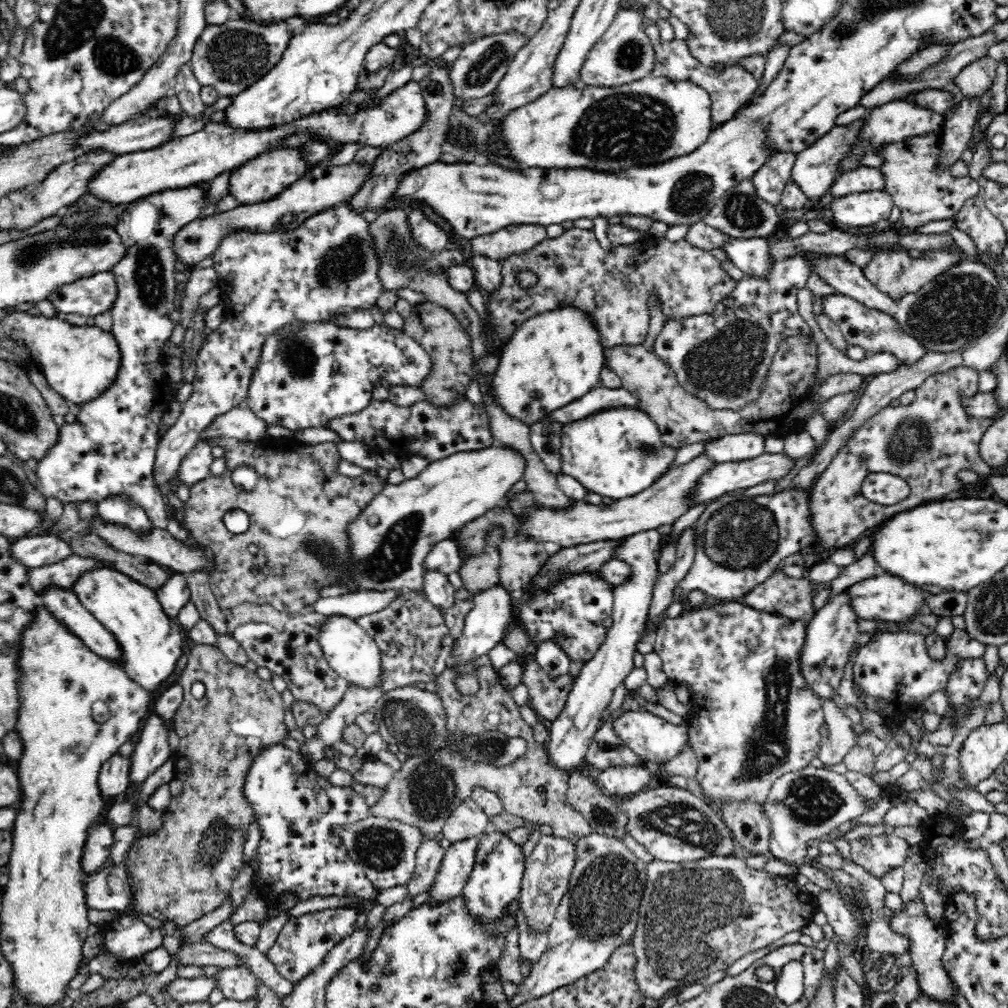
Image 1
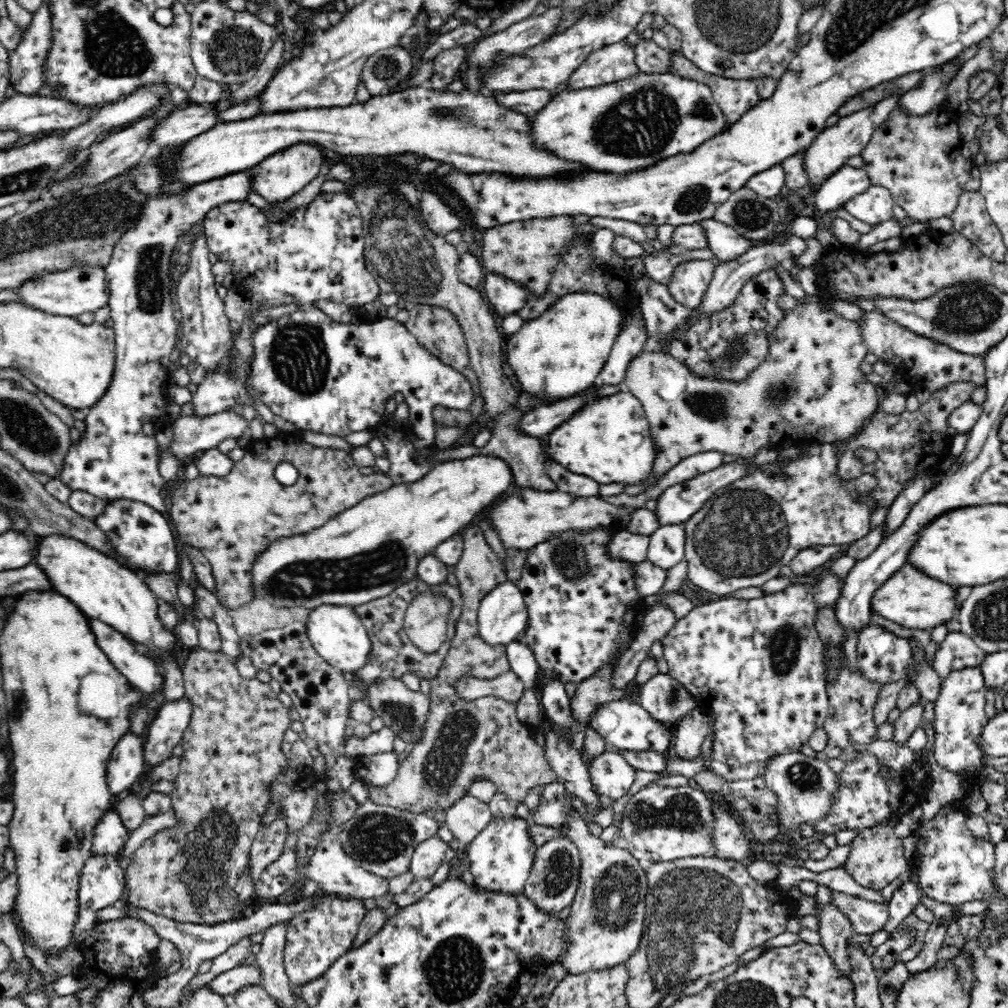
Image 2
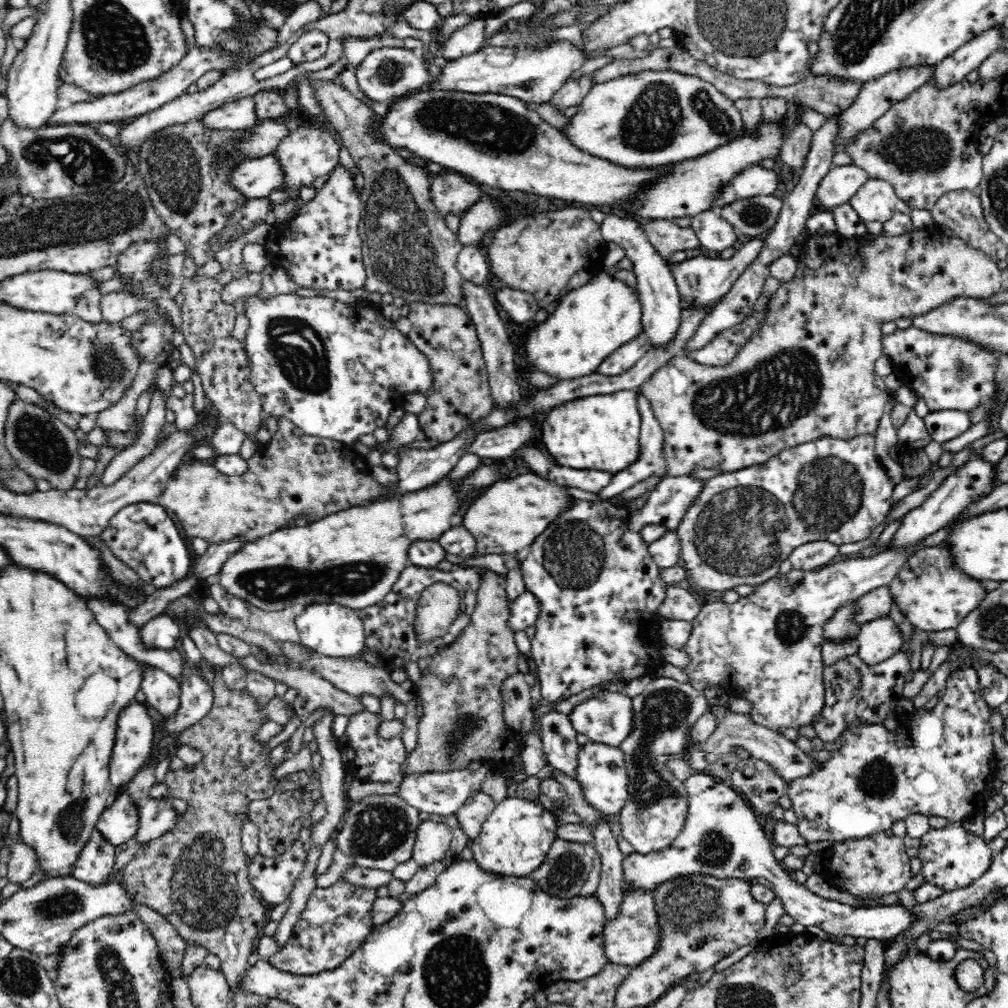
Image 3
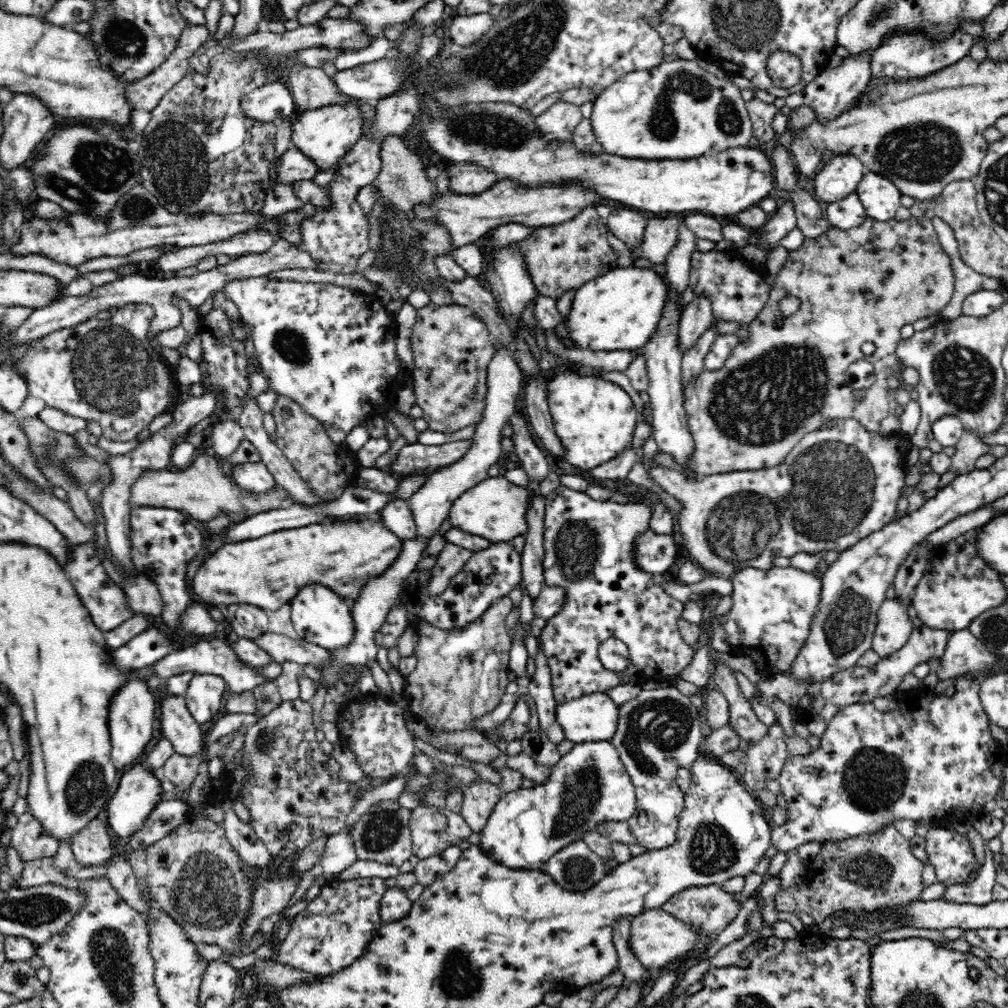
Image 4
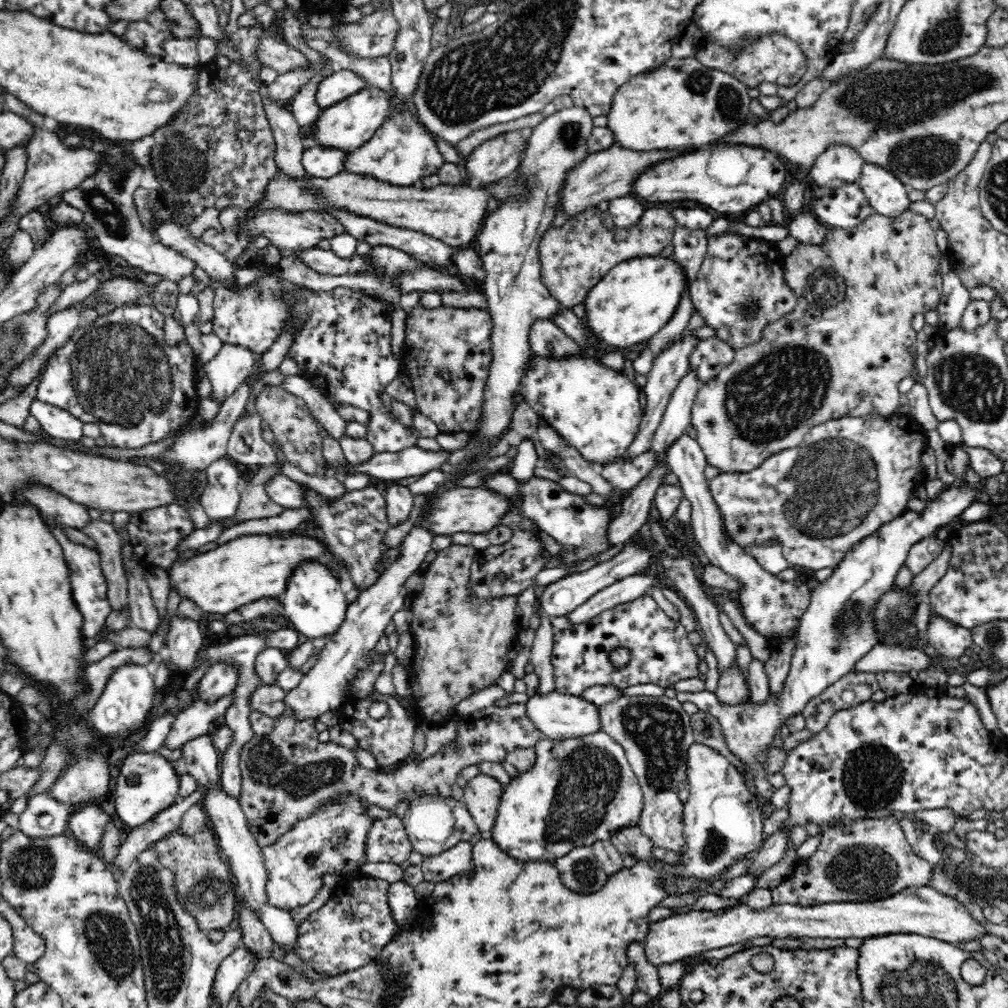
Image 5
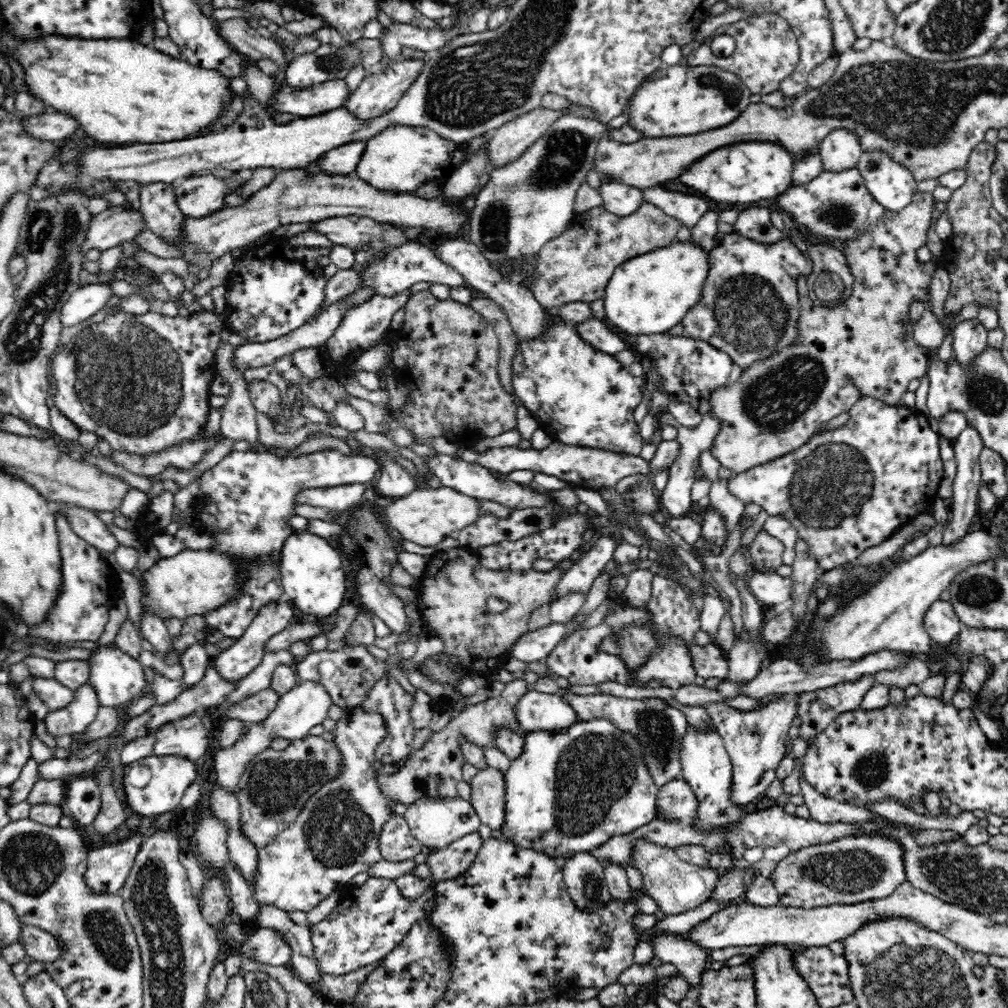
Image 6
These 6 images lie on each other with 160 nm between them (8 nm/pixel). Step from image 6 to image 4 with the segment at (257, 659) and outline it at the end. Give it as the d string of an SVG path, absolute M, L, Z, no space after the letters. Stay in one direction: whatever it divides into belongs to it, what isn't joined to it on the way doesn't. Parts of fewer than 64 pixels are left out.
M195 673L184 694L191 716L201 726L208 724L222 706L226 683L222 677L213 674Z

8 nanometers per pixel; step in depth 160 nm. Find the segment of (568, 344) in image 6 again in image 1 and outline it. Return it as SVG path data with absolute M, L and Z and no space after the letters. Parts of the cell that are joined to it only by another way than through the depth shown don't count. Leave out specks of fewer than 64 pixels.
M632 407L598 411L586 418L566 423L561 433L561 472L578 480L586 488L586 492L596 493L614 501L634 496L653 485L672 468L678 451L678 448L672 448L662 440L658 425L648 413Z

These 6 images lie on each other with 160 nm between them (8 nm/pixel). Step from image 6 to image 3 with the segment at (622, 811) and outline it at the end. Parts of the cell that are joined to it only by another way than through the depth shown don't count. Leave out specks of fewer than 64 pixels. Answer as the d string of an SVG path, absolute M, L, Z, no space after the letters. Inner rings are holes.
M588 742L579 748L577 781L585 799L599 812L619 814L629 797L629 774L625 756L620 747ZM506 797L484 821L480 834L473 839L471 851L482 870L500 876L524 878L545 862L546 852L556 838L558 820L540 802Z

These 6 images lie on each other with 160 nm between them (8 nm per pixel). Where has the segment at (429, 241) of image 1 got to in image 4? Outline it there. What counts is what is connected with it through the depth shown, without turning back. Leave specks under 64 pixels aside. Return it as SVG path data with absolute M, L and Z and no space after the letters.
M456 164L447 169L448 193L454 195L475 195L483 193L497 183L497 177L477 168L474 164Z

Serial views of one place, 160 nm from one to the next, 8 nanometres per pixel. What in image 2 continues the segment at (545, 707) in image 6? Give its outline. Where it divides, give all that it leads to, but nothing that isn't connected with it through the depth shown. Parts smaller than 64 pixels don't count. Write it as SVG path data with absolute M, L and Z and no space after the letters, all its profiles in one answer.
M624 698L603 704L592 716L589 726L604 737L611 750L654 751L660 755L671 754L672 751L674 729L652 718L641 704L632 704Z

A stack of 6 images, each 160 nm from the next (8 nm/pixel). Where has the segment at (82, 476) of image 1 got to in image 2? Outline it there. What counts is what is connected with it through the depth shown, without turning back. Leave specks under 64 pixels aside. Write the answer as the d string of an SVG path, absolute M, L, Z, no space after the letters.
M248 171L230 173L216 180L189 186L180 192L147 196L140 206L138 222L114 246L110 262L104 269L109 290L108 307L114 329L115 370L104 396L85 410L85 429L80 432L79 439L70 445L68 454L62 460L62 470L58 472L58 476L54 476L72 492L82 490L108 502L114 499L130 499L167 514L164 503L166 481L158 471L160 452L156 443L156 422L168 414L166 407L171 397L170 354L174 350L176 332L180 326L179 315L172 309L175 297L173 281L170 278L171 256L184 234L189 232L194 224L203 221L207 212L224 203L246 200L252 188L250 180L251 174Z

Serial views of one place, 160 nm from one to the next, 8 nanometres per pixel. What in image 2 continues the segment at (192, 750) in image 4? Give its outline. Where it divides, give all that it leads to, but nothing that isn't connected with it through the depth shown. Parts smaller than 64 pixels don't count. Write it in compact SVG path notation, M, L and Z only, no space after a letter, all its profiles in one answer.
M89 618L97 646L138 691L152 694L164 682L161 668L110 625Z

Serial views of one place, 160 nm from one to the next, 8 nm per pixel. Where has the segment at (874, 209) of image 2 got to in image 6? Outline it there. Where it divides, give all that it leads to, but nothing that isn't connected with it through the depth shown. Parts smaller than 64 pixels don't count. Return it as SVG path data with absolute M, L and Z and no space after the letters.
M863 152L857 170L868 192L886 211L902 211L917 193L918 183L912 174L886 153Z

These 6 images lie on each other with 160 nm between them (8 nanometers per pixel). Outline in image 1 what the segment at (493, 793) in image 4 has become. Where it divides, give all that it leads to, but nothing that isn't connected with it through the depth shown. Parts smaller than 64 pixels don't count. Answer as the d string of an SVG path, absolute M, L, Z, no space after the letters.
M468 797L451 812L441 832L444 838L454 843L481 835L490 825L488 815Z

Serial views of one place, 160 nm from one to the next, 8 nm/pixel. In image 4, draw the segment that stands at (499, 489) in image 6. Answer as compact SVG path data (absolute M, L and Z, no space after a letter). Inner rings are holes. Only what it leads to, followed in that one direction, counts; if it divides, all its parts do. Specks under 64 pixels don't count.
M560 485L545 497L544 583L549 588L562 588L565 602L561 610L547 620L536 639L550 667L552 691L557 705L576 700L585 694L607 692L614 686L628 682L639 686L650 679L670 682L680 675L695 655L691 646L682 641L678 629L677 622L684 604L666 593L666 586L673 578L664 573L652 575L642 570L635 559L637 538L649 528L656 498L650 496L628 503L598 501L586 492L578 492L565 485ZM608 638L616 638L626 644L630 664L624 670L608 670L599 660L599 648Z

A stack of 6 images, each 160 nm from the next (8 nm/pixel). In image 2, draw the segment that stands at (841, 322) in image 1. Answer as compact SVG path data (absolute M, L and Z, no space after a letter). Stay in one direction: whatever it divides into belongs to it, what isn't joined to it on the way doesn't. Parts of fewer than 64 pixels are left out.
M862 310L862 316L855 320L860 337L868 347L868 353L876 355L880 361L888 361L898 368L905 377L922 380L928 390L946 388L951 383L970 382L976 388L987 382L983 357L958 352L942 343L918 335L883 315L880 311Z

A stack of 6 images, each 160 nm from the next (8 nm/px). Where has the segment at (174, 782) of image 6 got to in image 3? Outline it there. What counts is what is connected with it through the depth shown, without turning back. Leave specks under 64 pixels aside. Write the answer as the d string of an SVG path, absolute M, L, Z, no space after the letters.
M128 793L115 797L106 810L102 812L95 829L104 835L108 843L118 846L133 840L139 830L139 808L134 805Z

